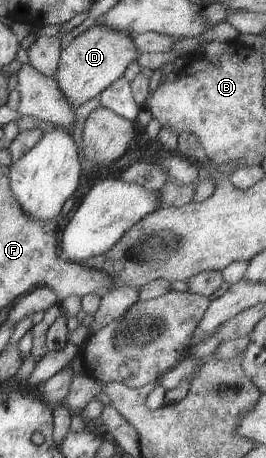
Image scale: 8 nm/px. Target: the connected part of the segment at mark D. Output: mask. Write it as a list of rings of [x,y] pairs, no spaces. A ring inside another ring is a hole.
[[[95,24],[61,52],[60,64],[53,77],[69,103],[77,108],[124,76],[128,64],[139,57],[132,35]]]

